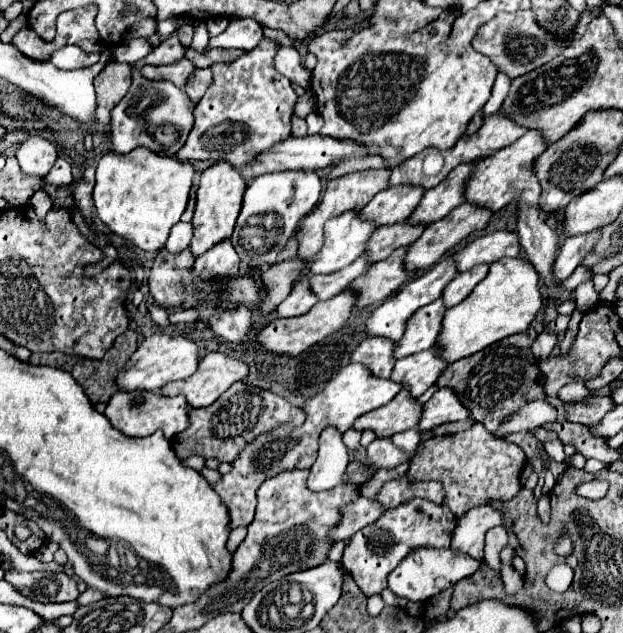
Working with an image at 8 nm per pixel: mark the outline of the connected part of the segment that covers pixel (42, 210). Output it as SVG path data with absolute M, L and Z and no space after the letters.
M37 190L37 192L31 196L31 206L35 208L37 216L43 220L45 214L49 212L49 208L53 206L53 202L51 202L51 198L49 198L49 194L47 194L45 190Z

